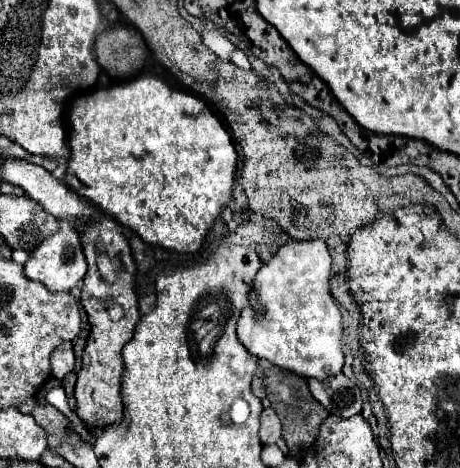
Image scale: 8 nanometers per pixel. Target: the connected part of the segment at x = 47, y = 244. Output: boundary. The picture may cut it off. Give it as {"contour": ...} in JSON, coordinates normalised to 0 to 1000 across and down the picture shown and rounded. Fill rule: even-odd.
{"contour":[[[141,479],[128,496],[98,509],[63,543],[63,556],[54,560],[50,581],[63,598],[80,598],[80,603],[98,607],[111,624],[137,624],[137,620],[154,620],[163,611],[176,611],[180,594],[189,585],[189,556],[180,547],[180,530],[176,530],[176,513],[172,513],[167,496],[159,496],[159,487]]]}

